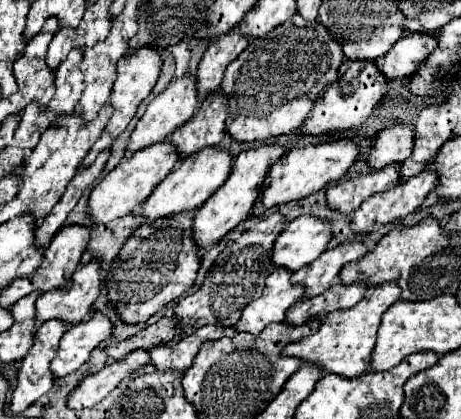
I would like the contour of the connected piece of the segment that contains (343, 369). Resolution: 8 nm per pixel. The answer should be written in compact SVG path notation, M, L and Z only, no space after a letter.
M394 283L378 285L378 287L370 289L370 293L352 309L330 313L322 321L320 329L314 335L306 337L298 343L286 345L282 349L282 355L298 357L298 359L308 361L312 365L318 365L324 373L334 373L334 375L340 375L340 377L346 377L346 379L360 377L370 367L370 353L372 353L374 343L376 343L376 329L380 325L380 317L398 299L400 299L398 285L394 285Z

